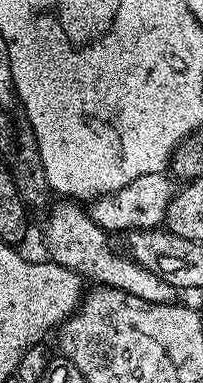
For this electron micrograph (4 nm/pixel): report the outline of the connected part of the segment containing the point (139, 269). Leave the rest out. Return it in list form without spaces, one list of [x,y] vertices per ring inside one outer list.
[[[60,200],[49,209],[44,228],[44,244],[47,257],[58,265],[70,268],[87,281],[97,285],[114,287],[147,303],[171,303],[174,288],[160,278],[156,271],[139,265],[129,255],[112,251],[109,233],[94,221],[79,203]]]

